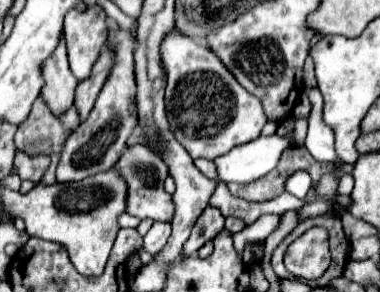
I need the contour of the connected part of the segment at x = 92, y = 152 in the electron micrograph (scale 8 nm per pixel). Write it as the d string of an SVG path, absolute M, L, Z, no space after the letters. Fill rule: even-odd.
M112 28L108 44L114 48L116 64L90 112L86 122L82 122L66 140L60 164L56 168L58 182L80 182L88 176L98 172L110 170L126 148L126 140L130 130L134 130L134 116L130 114L130 98L136 94L136 80L134 80L134 38L130 32Z

